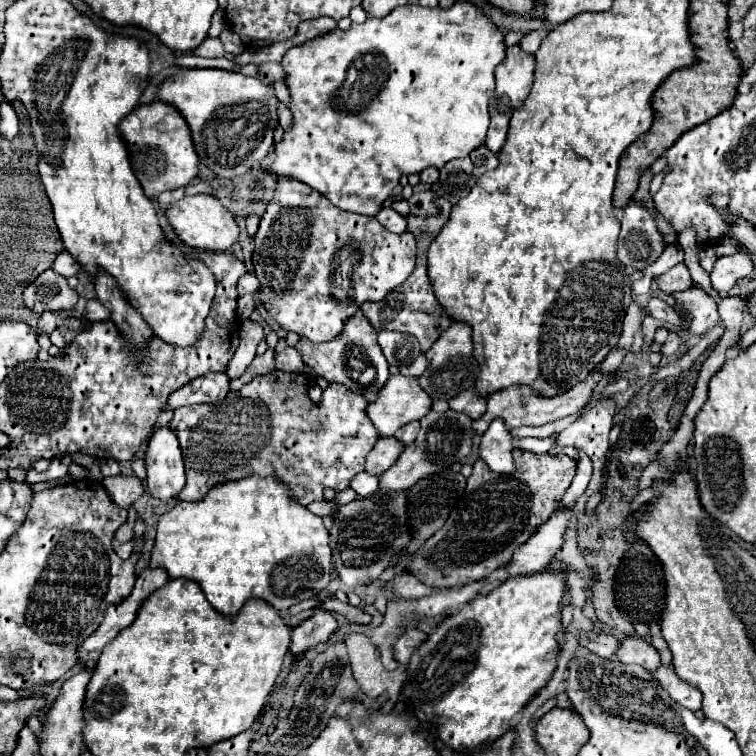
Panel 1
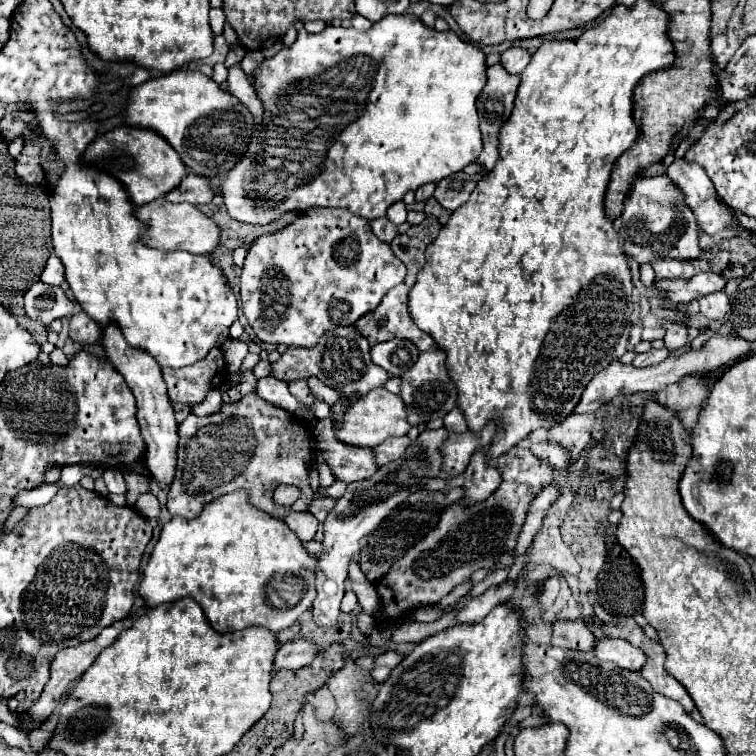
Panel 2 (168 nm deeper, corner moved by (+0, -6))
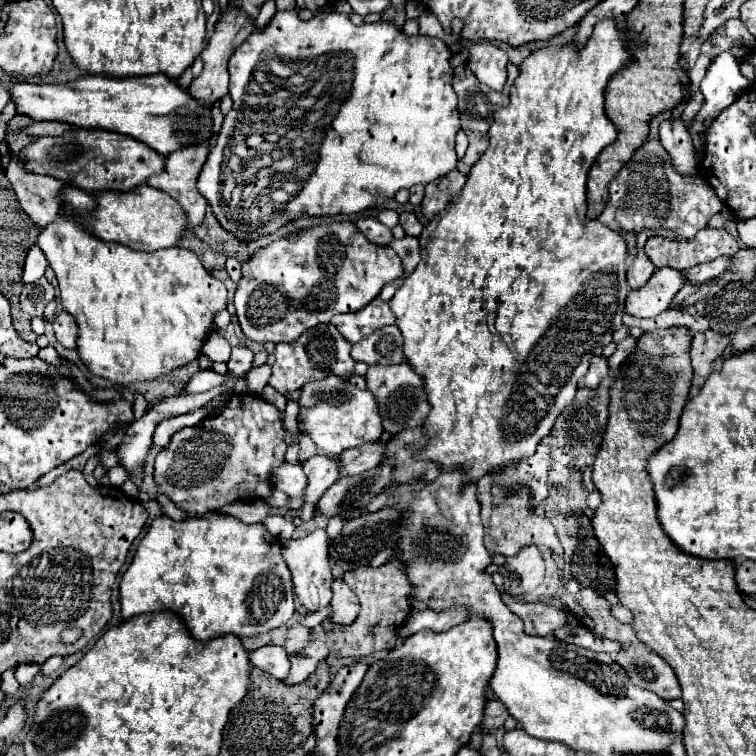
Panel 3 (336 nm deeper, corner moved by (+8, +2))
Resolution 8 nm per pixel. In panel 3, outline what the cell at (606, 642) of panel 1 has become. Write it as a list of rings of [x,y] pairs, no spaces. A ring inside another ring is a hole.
[[[499,573],[493,575],[495,577],[495,583],[499,585],[501,589],[501,597],[505,601],[505,605],[523,619],[523,625],[525,625],[525,633],[527,635],[551,635],[555,629],[559,629],[567,617],[567,613],[559,607],[553,607],[553,605],[545,605],[545,603],[521,603],[509,595],[503,593],[503,577]]]

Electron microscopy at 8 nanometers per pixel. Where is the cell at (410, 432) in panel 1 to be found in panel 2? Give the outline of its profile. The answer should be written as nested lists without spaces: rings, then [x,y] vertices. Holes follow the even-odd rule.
[[[407,435],[387,439],[383,445],[375,447],[375,455],[377,455],[379,465],[387,465],[387,463],[399,459],[399,457],[405,453],[405,449],[407,449],[409,445],[411,445],[411,439],[409,439]]]

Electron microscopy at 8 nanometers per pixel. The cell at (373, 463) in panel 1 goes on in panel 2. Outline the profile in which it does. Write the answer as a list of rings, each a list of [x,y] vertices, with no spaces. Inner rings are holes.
[[[321,419],[315,425],[315,437],[319,443],[319,453],[331,467],[335,479],[345,483],[355,483],[369,479],[379,469],[373,449],[347,445],[333,435],[333,419]]]

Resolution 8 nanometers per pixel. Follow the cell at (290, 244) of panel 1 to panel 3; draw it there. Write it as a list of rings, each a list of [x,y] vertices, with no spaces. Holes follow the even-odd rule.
[[[329,223],[287,235],[269,247],[259,249],[251,261],[243,263],[243,279],[237,285],[235,309],[241,331],[255,343],[289,343],[319,323],[329,323],[335,313],[351,313],[369,305],[381,289],[403,275],[399,255],[391,247],[379,247],[367,241],[353,223]]]

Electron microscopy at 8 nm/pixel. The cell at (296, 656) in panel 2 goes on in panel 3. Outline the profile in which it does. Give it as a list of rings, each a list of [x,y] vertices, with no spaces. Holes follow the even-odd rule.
[[[265,645],[265,647],[249,653],[249,663],[277,679],[285,679],[289,673],[289,665],[291,665],[287,651],[277,645]]]

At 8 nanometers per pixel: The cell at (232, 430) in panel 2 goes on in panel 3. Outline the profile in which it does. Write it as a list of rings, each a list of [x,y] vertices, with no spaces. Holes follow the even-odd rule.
[[[231,395],[221,415],[209,417],[195,427],[185,427],[171,437],[169,445],[163,447],[155,457],[153,479],[163,495],[167,495],[179,509],[191,515],[205,515],[235,501],[265,499],[273,491],[273,485],[269,481],[271,469],[285,463],[287,445],[283,441],[283,435],[283,423],[275,405],[267,403],[259,395]]]

